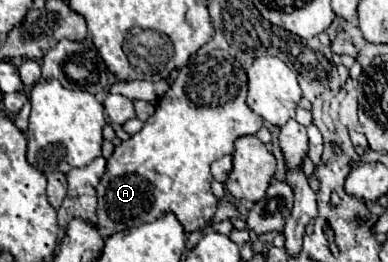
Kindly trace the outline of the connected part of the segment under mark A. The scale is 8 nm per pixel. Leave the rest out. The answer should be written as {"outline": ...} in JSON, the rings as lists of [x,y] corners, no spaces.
{"outline":[[[212,50],[206,56],[192,56],[142,130],[118,144],[106,160],[106,172],[96,186],[98,226],[122,232],[168,212],[178,218],[184,234],[206,226],[218,204],[210,190],[210,164],[232,154],[234,140],[256,134],[262,124],[246,104],[246,72],[232,54]]]}

